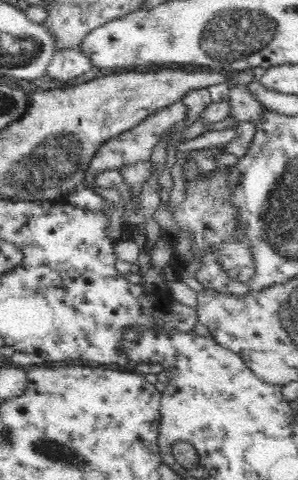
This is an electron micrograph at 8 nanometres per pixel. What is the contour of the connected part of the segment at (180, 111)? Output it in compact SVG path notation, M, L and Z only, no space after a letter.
M182 99L168 105L167 107L158 109L155 113L148 115L139 125L133 129L124 131L109 139L99 148L96 155L92 157L87 176L97 175L103 171L120 169L123 165L135 165L136 163L147 161L152 153L153 147L160 141L160 138L169 130L170 127L180 125L187 117L187 105Z

